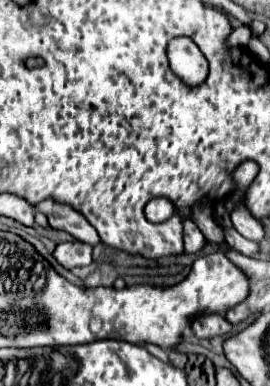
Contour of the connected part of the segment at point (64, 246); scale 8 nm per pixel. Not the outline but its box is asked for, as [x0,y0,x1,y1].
[54,241,92,267]

